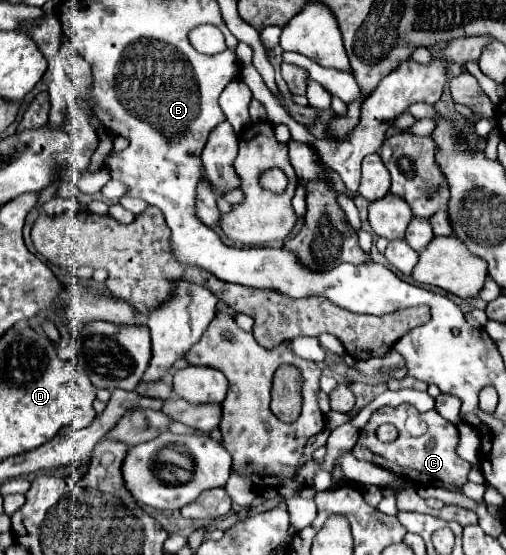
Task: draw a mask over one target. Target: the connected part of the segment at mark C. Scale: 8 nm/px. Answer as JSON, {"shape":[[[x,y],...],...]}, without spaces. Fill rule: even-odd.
{"shape":[[[400,405],[400,407],[382,407],[376,409],[366,423],[366,427],[360,431],[360,439],[356,447],[352,449],[354,457],[360,461],[368,461],[374,465],[380,465],[400,477],[406,477],[408,481],[420,483],[420,485],[434,485],[444,487],[450,491],[460,491],[460,487],[468,481],[470,463],[462,461],[456,455],[456,443],[458,443],[458,431],[456,425],[446,421],[438,411],[426,411],[420,413],[412,405]],[[382,423],[396,425],[400,437],[392,443],[382,443],[376,439],[376,427]]]}

